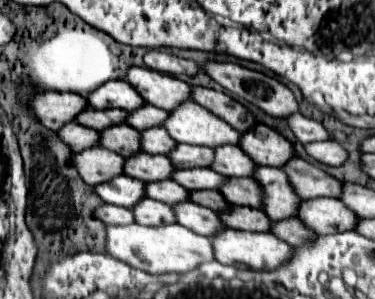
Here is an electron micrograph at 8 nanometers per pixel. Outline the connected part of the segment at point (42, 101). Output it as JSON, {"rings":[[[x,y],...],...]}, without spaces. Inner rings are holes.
{"rings":[[[22,89],[20,97],[30,99],[36,119],[40,119],[42,125],[46,125],[52,131],[60,131],[68,121],[76,119],[76,113],[82,113],[88,107],[88,101],[76,93],[46,91],[32,95],[30,91]]]}

